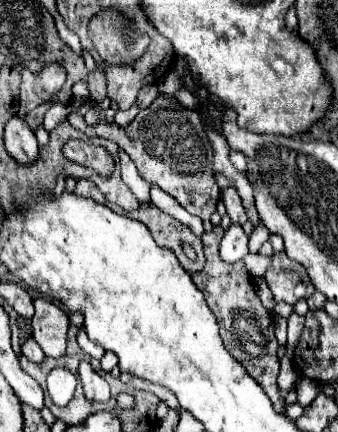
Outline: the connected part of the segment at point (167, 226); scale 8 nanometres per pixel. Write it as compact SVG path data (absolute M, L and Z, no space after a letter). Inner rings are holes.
M152 202L148 204L140 204L140 208L136 212L130 212L128 214L130 218L136 218L140 222L144 222L148 226L148 230L152 232L154 240L160 244L160 246L166 246L170 248L178 260L184 260L188 264L192 264L192 274L194 272L200 272L202 266L204 266L204 252L202 252L202 240L196 238L184 224L180 224L176 218L164 214L162 210L158 210ZM180 242L188 242L194 246L198 258L192 262L186 258L186 254L182 252L180 248Z

